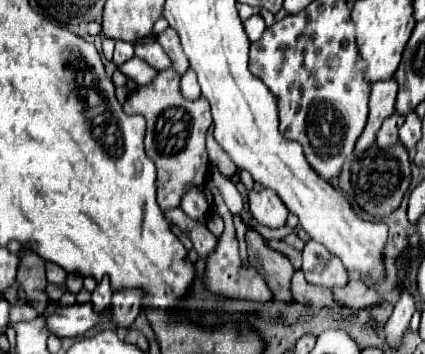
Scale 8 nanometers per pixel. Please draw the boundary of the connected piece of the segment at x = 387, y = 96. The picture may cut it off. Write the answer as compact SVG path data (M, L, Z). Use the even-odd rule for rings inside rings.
M390 79L390 81L376 81L372 85L368 123L366 123L360 139L356 141L356 153L358 155L376 143L376 133L378 133L382 121L394 113L396 91L398 91L398 85L394 83L394 79Z

